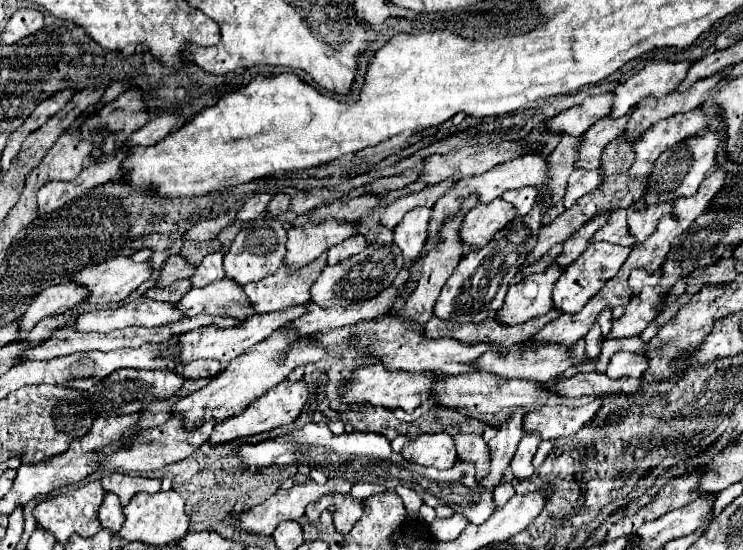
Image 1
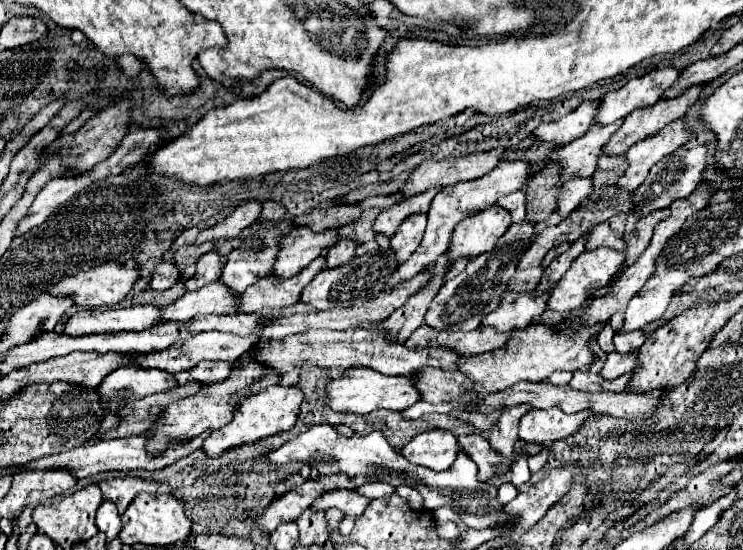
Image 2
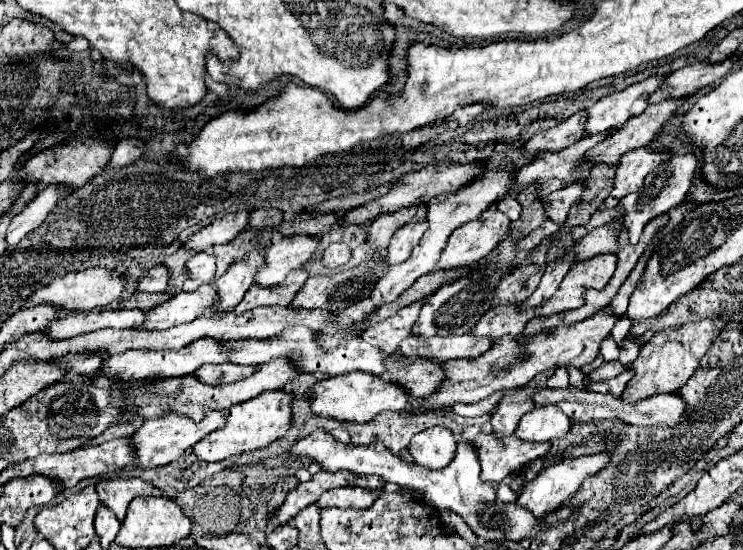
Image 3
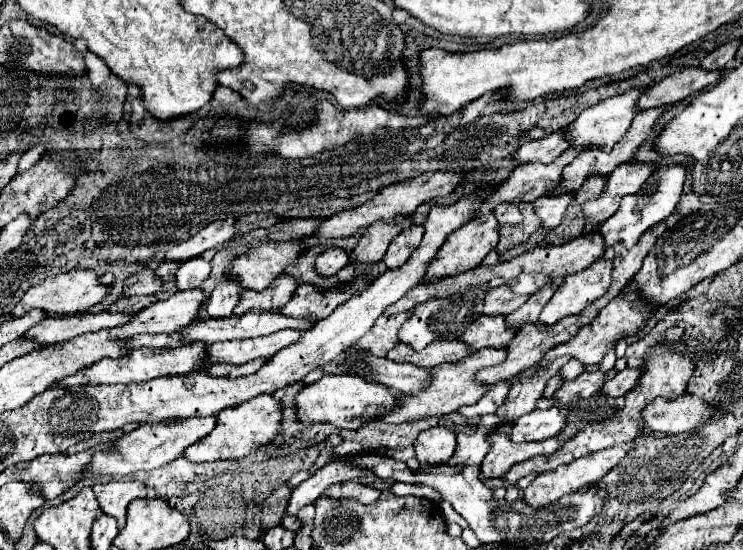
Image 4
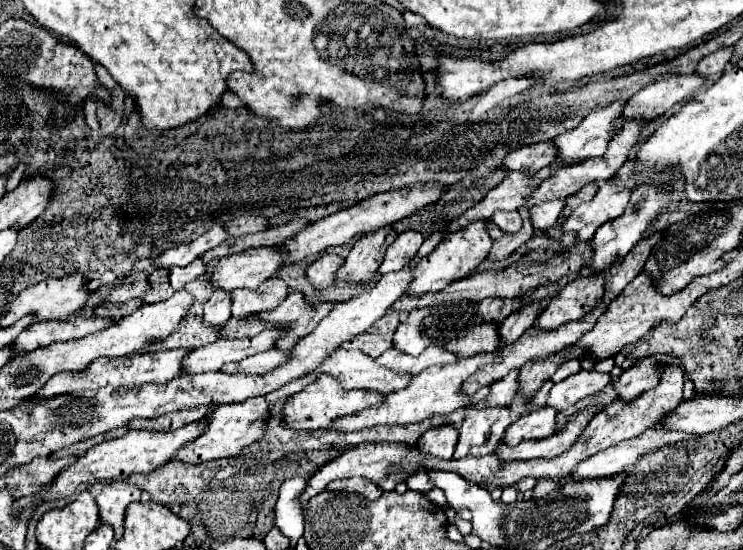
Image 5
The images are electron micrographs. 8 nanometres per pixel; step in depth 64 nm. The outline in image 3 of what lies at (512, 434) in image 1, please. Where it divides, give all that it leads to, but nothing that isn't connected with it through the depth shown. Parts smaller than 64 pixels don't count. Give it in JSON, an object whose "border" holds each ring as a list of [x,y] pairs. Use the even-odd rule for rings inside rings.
{"border":[[[552,370],[550,372],[544,372],[540,376],[536,376],[528,386],[526,390],[518,392],[518,390],[510,390],[504,394],[504,398],[500,400],[490,424],[494,428],[494,434],[504,438],[504,436],[512,436],[516,432],[516,426],[518,426],[518,420],[534,410],[534,402],[532,402],[532,394],[536,388],[540,386],[546,386],[546,378],[552,376]]]}

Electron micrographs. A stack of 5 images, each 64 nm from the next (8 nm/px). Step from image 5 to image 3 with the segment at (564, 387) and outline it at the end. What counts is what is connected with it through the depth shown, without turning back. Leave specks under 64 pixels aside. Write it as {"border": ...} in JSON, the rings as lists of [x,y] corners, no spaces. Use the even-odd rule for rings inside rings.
{"border":[[[612,360],[612,362],[604,362],[598,370],[594,370],[590,374],[590,380],[606,380],[606,378],[614,378],[618,374],[622,374],[626,370],[624,364],[620,364],[620,360]]]}

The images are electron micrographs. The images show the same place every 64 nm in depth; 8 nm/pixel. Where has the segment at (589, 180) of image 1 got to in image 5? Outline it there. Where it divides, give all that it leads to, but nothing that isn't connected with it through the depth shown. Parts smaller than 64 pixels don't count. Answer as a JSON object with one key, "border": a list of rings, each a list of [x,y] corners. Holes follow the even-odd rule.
{"border":[[[556,200],[556,202],[544,202],[544,204],[536,204],[530,208],[530,218],[532,218],[532,224],[534,228],[538,230],[548,230],[556,224],[562,208],[566,206],[564,200]]]}

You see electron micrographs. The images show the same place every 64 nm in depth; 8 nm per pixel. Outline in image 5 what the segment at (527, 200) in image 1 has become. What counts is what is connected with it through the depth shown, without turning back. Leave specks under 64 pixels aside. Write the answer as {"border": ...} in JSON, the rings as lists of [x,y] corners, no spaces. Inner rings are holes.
{"border":[[[512,210],[512,212],[496,212],[496,216],[492,216],[492,222],[498,224],[506,232],[518,232],[523,224],[518,210]]]}

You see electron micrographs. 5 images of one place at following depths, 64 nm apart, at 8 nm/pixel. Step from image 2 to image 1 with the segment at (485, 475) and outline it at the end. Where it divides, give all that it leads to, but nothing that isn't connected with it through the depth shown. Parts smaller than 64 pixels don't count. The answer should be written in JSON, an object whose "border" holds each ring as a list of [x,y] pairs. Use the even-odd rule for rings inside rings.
{"border":[[[460,434],[454,436],[458,460],[464,460],[476,468],[476,480],[480,482],[490,468],[490,450],[482,436],[476,434]]]}

